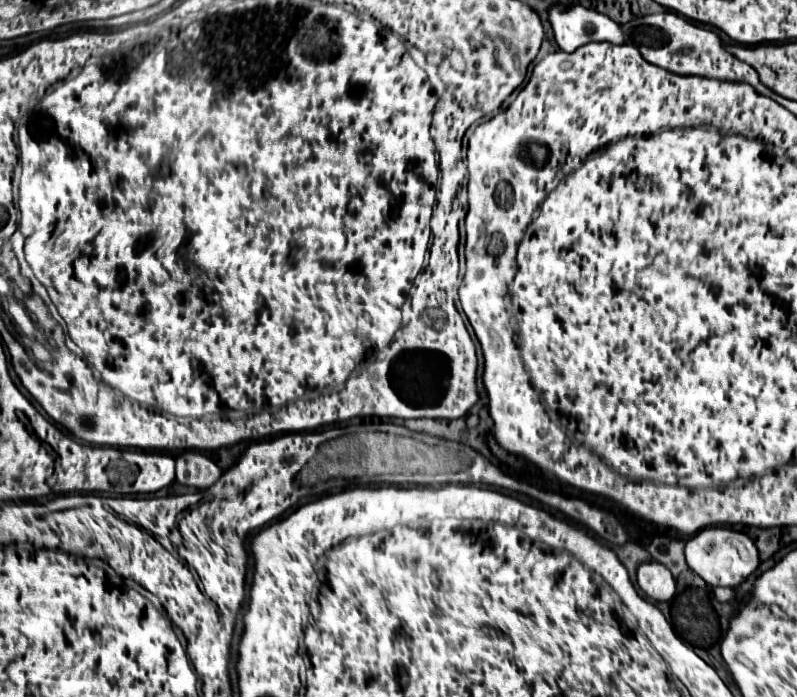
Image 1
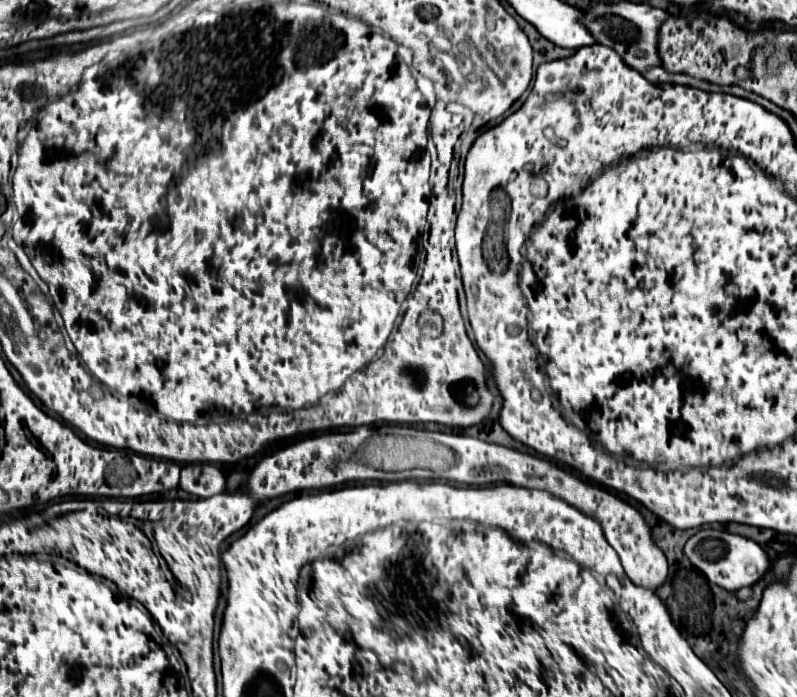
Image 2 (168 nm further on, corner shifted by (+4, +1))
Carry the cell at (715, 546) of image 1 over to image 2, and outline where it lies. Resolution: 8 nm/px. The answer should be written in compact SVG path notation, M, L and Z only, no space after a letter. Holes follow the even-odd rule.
M714 529L698 531L688 539L684 553L692 561L692 565L698 567L708 577L708 581L720 585L726 591L736 591L754 585L772 567L766 551L758 543L740 535L732 535L728 531L714 531Z

